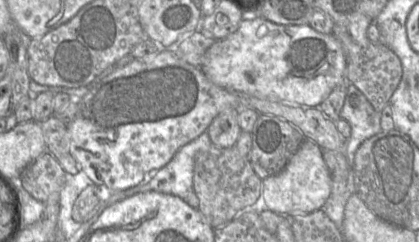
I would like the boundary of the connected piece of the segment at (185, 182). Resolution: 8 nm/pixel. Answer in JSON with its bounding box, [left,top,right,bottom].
[93,131,212,218]

